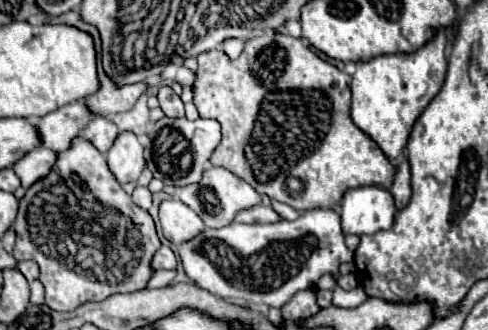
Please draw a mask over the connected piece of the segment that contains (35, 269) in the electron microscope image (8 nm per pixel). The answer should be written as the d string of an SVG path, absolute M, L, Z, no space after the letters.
M25 260L25 262L19 262L17 266L19 266L19 270L23 272L23 276L25 276L29 282L33 282L35 278L39 278L39 266L37 266L33 260Z

